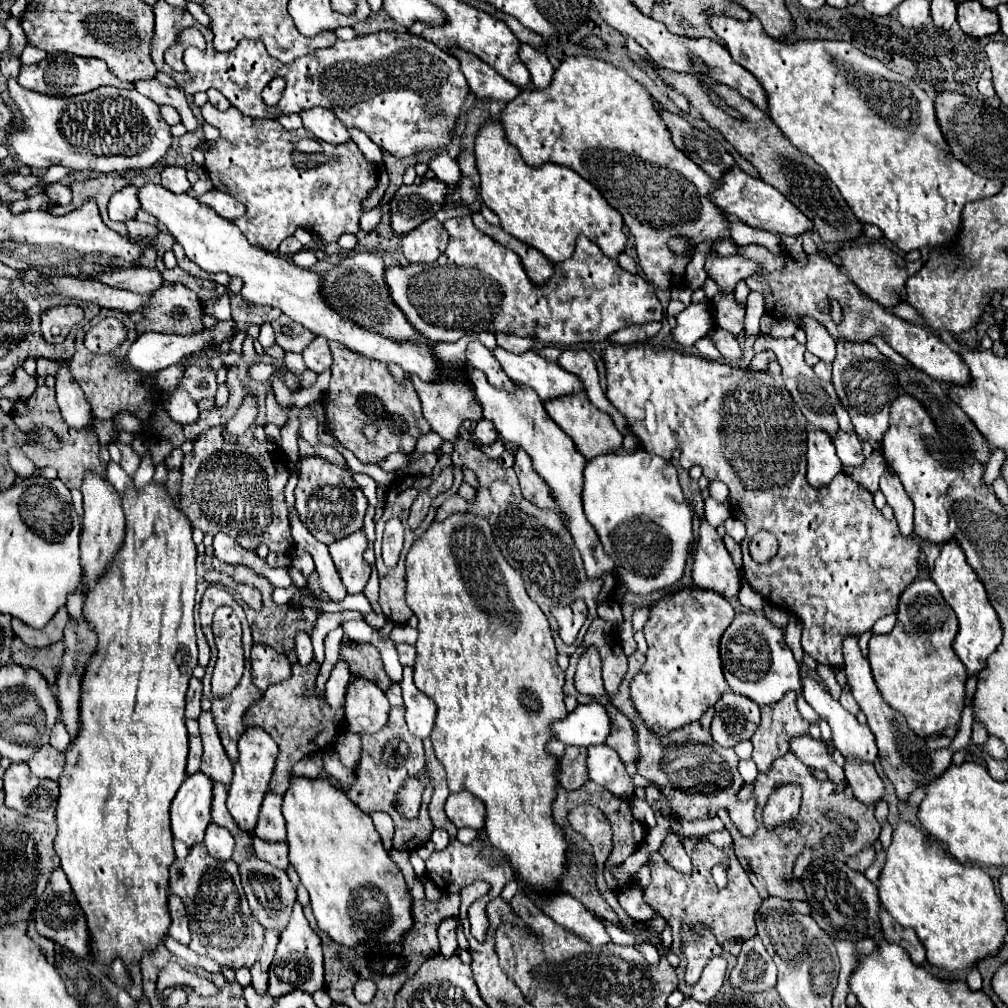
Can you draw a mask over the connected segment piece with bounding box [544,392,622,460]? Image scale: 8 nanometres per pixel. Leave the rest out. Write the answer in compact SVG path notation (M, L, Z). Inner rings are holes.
M578 392L576 396L558 396L556 400L544 400L544 408L548 416L574 440L576 448L584 454L586 460L608 452L618 452L622 448L622 434L616 430L612 418L606 412L600 412L588 400L586 392Z

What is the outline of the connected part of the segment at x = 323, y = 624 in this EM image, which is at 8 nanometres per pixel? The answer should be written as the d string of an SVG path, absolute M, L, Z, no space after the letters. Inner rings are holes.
M348 610L343 611L343 612L336 612L336 613L332 613L332 614L322 614L321 616L318 617L317 621L315 622L313 632L310 636L310 638L311 638L311 642L312 642L312 646L313 646L314 660L319 665L321 665L323 663L324 657L325 657L325 653L324 653L325 637L332 629L334 630L337 627L339 627L340 622L347 621L348 618L350 618L350 614L348 614L348 616L346 616L346 614L344 614L344 612L348 612Z

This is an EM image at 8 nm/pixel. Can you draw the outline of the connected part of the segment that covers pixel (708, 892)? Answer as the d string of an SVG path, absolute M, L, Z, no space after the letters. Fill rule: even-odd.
M704 836L686 837L683 839L683 846L687 854L692 858L692 872L682 874L676 872L658 852L652 854L648 866L652 868L652 884L644 890L644 900L668 920L672 926L672 952L680 956L680 966L676 968L678 972L678 990L686 996L688 984L684 982L684 972L686 972L686 958L682 952L682 936L680 930L684 924L704 924L712 928L716 940L722 944L726 940L748 940L756 934L756 924L754 924L754 912L760 906L762 898L758 896L756 888L748 880L748 874L740 866L740 862L734 856L734 850L716 850ZM716 864L722 864L728 874L728 884L726 888L718 888L712 880L712 868Z

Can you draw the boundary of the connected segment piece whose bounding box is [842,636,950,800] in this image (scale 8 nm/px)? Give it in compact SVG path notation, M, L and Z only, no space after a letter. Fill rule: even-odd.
M846 636L844 644L842 644L842 652L844 652L844 670L846 670L846 676L848 676L848 684L850 684L850 692L854 696L854 700L858 702L860 710L866 714L868 718L868 726L870 730L874 732L876 736L876 744L878 744L878 760L880 760L880 766L886 774L886 778L894 784L894 790L898 794L900 800L904 800L916 786L924 784L926 780L934 778L932 770L930 770L930 756L942 756L942 750L934 750L939 748L948 748L950 746L950 738L937 738L927 741L920 736L916 736L916 732L912 732L912 728L908 728L904 716L900 716L900 712L896 712L894 708L890 708L876 682L874 682L874 676L872 676L872 670L870 670L870 664L868 660L864 658L860 646L858 646L858 636Z

